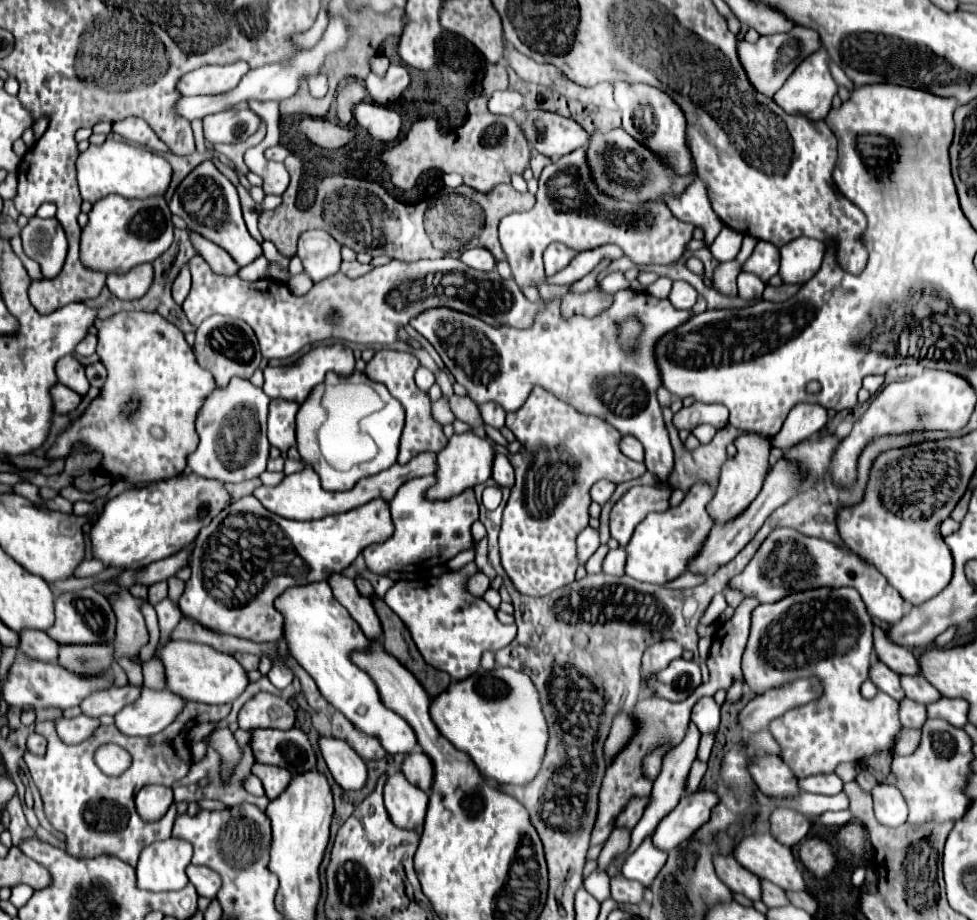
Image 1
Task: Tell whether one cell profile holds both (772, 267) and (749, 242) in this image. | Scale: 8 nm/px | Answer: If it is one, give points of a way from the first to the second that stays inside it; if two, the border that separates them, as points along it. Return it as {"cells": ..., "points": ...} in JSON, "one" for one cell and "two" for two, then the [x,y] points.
{"cells":"two","points":[[741,264],[751,257],[751,253],[753,253],[758,240]]}

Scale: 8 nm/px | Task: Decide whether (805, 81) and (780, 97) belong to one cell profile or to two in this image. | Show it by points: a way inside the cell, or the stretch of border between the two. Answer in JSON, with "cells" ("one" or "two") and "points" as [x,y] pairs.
{"cells":"one","points":[[792,87]]}

